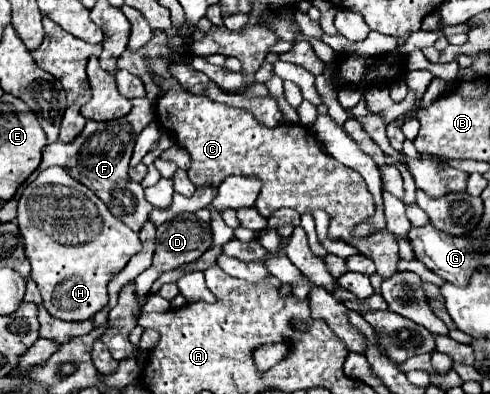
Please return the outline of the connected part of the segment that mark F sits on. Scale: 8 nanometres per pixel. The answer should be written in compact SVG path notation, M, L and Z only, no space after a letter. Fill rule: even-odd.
M147 96L143 98L135 98L133 100L133 108L127 116L119 118L119 126L117 122L95 122L95 120L87 120L83 132L71 142L71 144L63 144L63 142L53 142L47 144L43 150L43 168L49 166L63 166L67 170L79 170L79 172L69 172L75 180L79 180L81 184L85 184L89 190L93 190L109 208L109 212L119 218L123 224L127 224L131 230L139 232L139 228L145 224L149 212L153 210L153 206L145 200L143 196L143 188L141 184L135 184L129 180L129 160L131 160L131 152L135 146L135 140L139 136L139 132L151 122L155 120L155 102L151 102ZM99 136L109 136L107 144L99 144Z

